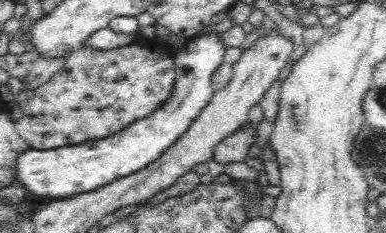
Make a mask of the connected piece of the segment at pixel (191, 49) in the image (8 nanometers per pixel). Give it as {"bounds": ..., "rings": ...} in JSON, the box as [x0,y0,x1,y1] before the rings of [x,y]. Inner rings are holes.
{"bounds":[16,30,226,200],"rings":[[[202,30],[193,38],[186,39],[184,48],[174,52],[175,83],[171,93],[151,115],[103,139],[52,150],[27,150],[17,158],[16,183],[21,183],[33,195],[64,200],[95,191],[157,161],[211,101],[215,93],[212,77],[224,62],[226,48],[222,35],[213,31]]]}

